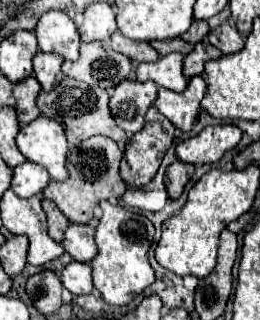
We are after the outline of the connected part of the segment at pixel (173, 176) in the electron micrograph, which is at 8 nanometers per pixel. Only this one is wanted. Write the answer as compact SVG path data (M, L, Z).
M175 161L167 167L165 187L171 199L177 199L183 193L183 187L191 179L191 175L193 175L193 165L187 165L183 161Z

